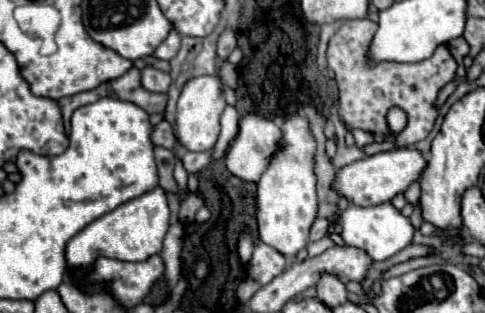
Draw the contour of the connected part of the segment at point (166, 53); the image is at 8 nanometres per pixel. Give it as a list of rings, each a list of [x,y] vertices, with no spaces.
[[[171,29],[169,37],[155,49],[153,56],[161,60],[170,61],[177,55],[179,47],[181,47],[181,37],[179,37],[179,33],[175,29]]]

